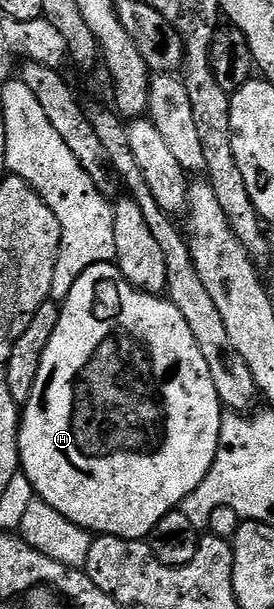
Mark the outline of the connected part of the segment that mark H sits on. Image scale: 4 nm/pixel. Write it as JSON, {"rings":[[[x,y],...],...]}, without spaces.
{"rings":[[[117,263],[88,266],[88,270],[76,278],[72,290],[61,301],[60,307],[60,322],[56,322],[56,330],[52,333],[52,342],[48,342],[48,350],[44,350],[44,358],[40,358],[40,374],[36,374],[36,386],[32,386],[32,394],[20,412],[20,470],[28,482],[32,482],[35,497],[48,502],[54,510],[60,510],[60,514],[64,514],[64,518],[70,522],[76,522],[76,526],[86,528],[98,536],[145,541],[156,522],[160,522],[164,514],[175,511],[204,482],[209,468],[213,466],[220,442],[220,422],[224,415],[222,400],[212,384],[211,371],[200,352],[200,346],[196,346],[196,337],[188,322],[184,322],[184,314],[176,310],[169,298],[153,296],[134,288],[124,278]]]}

